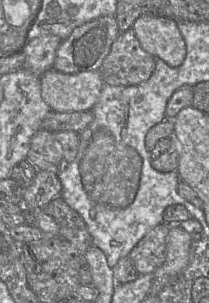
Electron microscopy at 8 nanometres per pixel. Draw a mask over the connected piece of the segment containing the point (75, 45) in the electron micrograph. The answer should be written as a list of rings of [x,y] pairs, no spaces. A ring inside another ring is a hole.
[[[102,16],[73,30],[57,50],[53,68],[65,74],[98,71],[120,35],[115,16]]]

